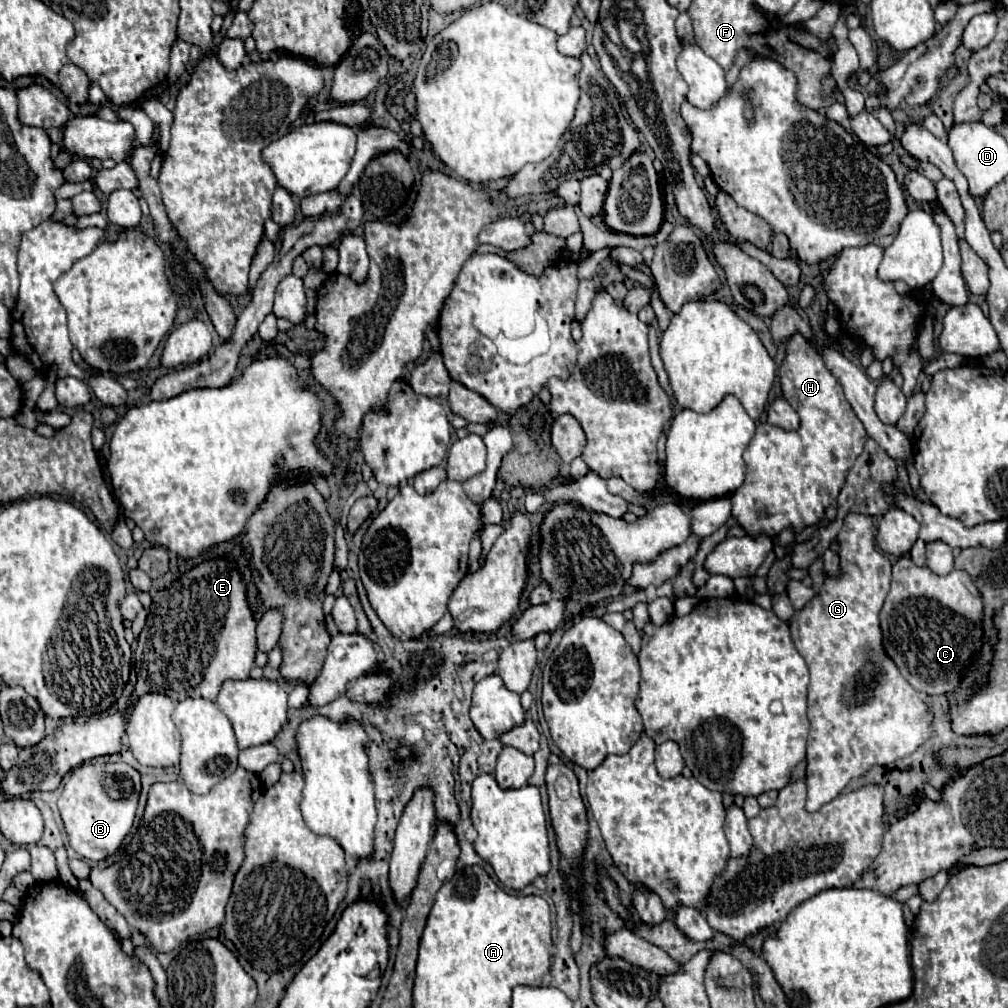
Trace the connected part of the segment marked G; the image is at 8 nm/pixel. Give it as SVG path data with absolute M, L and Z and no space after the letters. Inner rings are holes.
M849 513L843 521L843 527L837 535L837 545L839 545L839 565L841 565L841 571L839 571L839 577L831 577L827 575L825 577L825 583L821 587L821 591L817 595L813 595L803 609L795 611L793 617L789 619L789 629L791 629L791 637L793 637L793 643L799 651L799 655L805 659L807 667L809 667L809 673L811 673L811 683L809 683L809 723L811 723L811 729L809 729L809 743L807 743L807 769L805 769L805 783L807 783L807 811L819 811L819 807L823 807L825 803L829 803L831 799L835 799L841 789L845 789L853 779L861 777L869 767L873 765L889 765L891 761L895 759L901 759L909 753L913 753L929 735L931 735L931 715L927 713L927 707L925 703L919 699L919 693L903 679L903 675L899 673L897 665L893 663L893 659L885 653L885 647L883 647L883 633L881 633L881 619L879 619L879 613L881 613L881 607L883 607L883 601L889 593L889 587L891 587L891 561L885 553L881 553L877 547L875 547L875 523L873 523L873 517L871 515L859 515L859 513Z

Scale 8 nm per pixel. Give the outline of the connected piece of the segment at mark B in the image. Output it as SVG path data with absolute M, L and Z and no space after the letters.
M83 763L75 767L57 801L71 847L89 861L105 861L115 855L133 827L141 775L127 763Z

